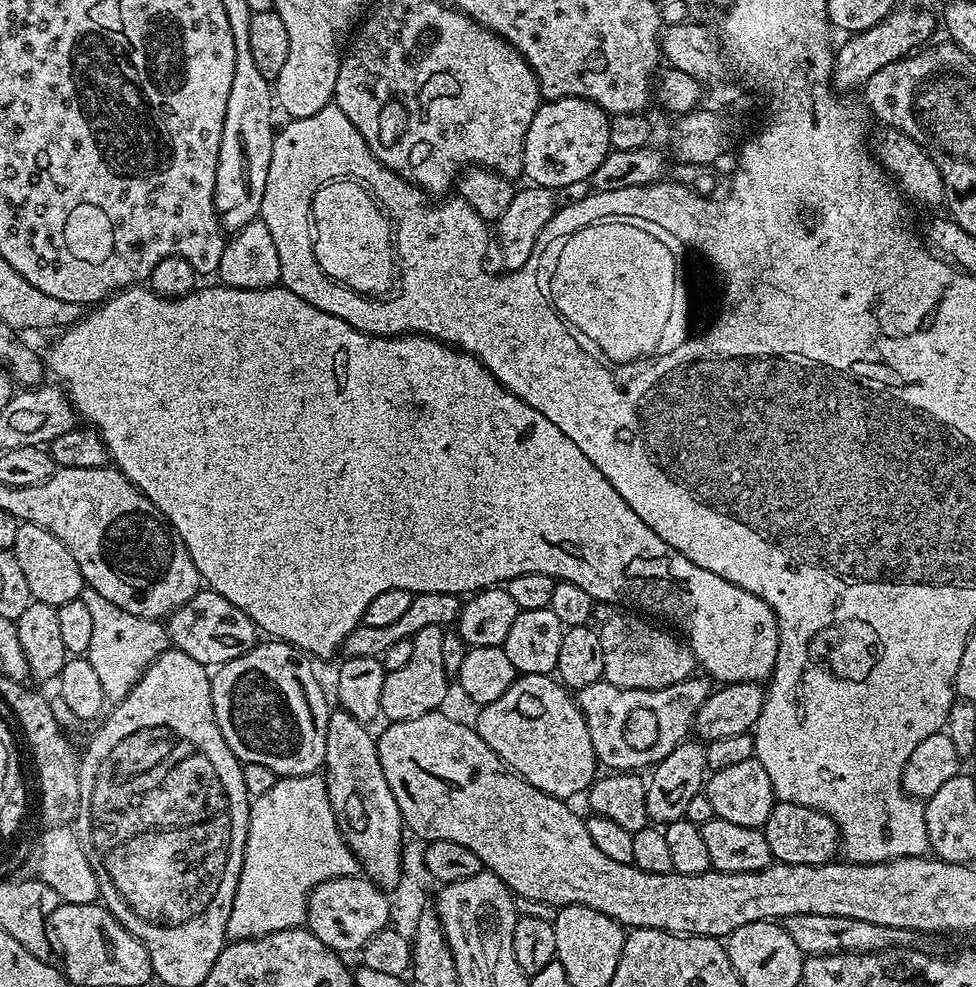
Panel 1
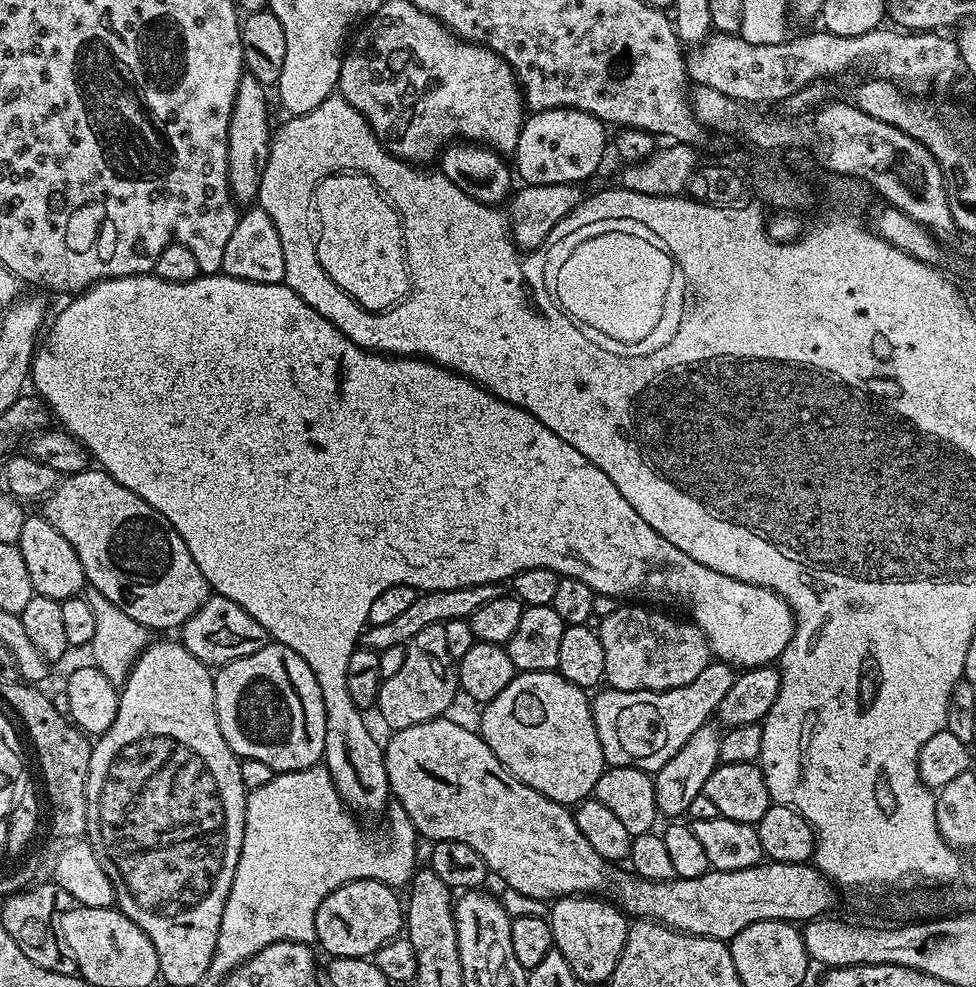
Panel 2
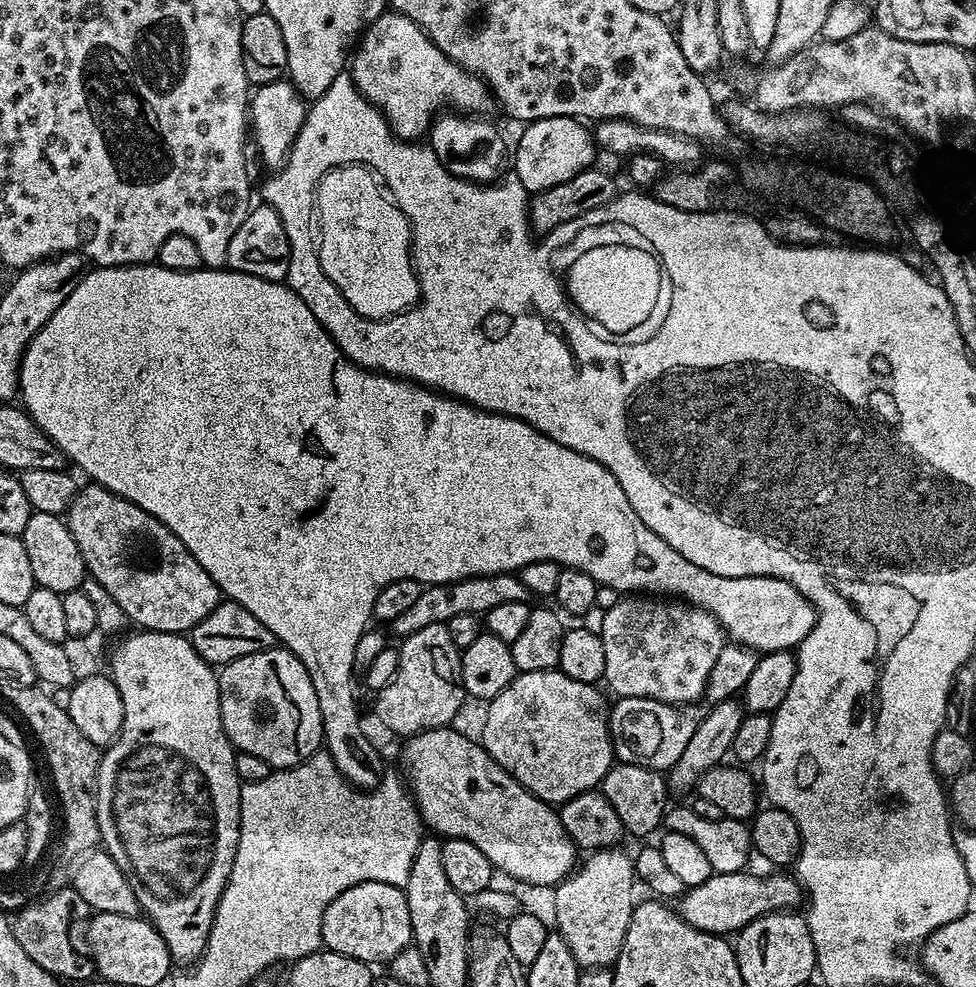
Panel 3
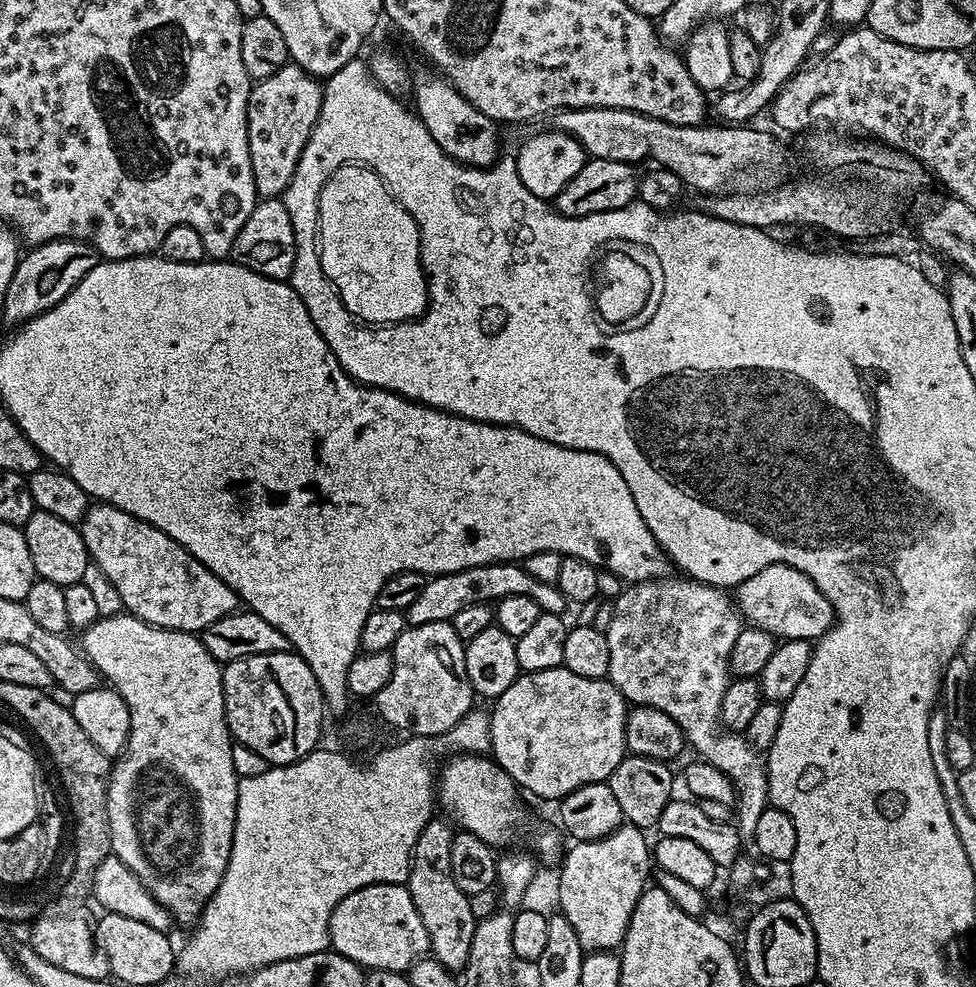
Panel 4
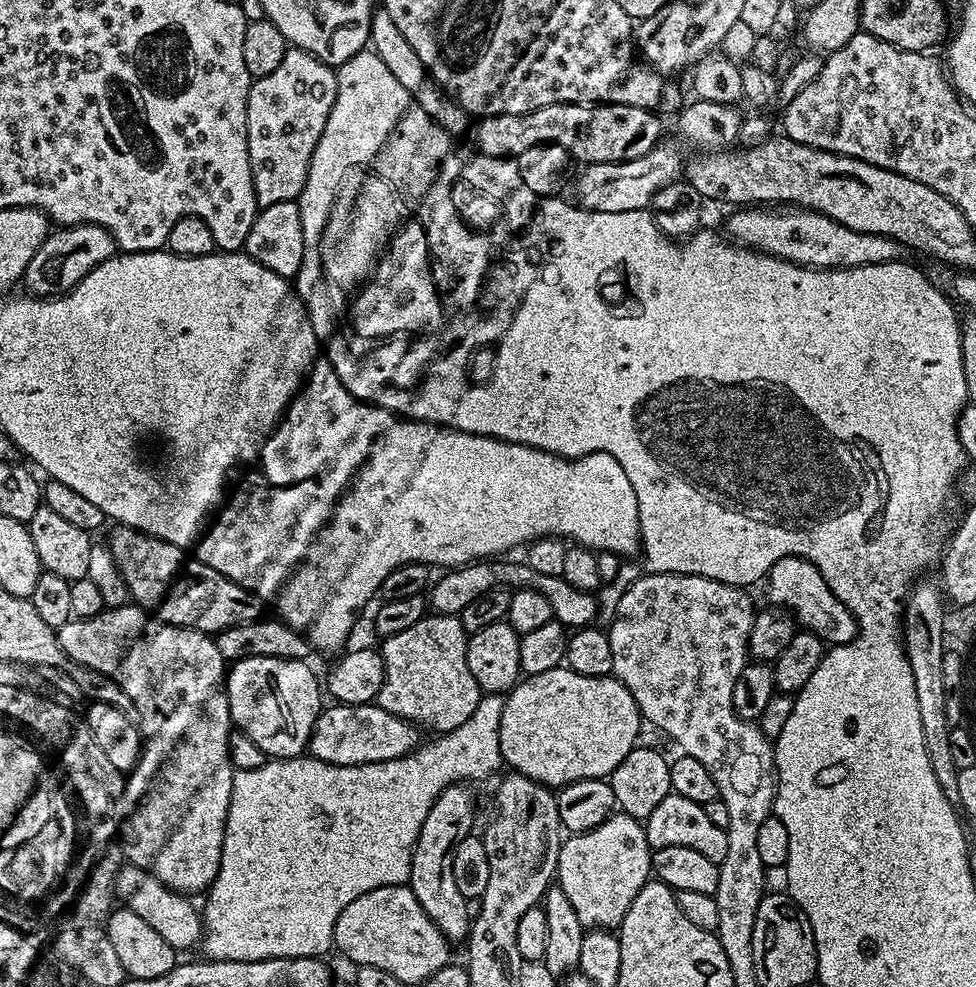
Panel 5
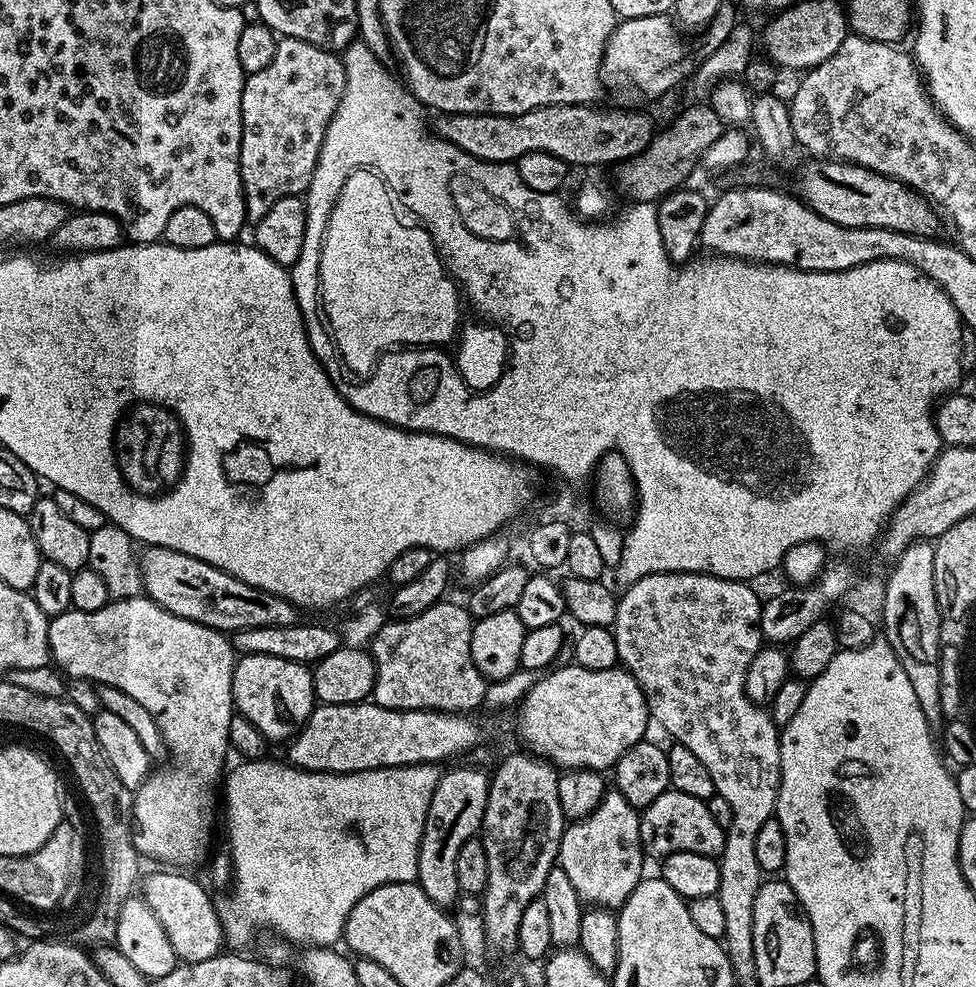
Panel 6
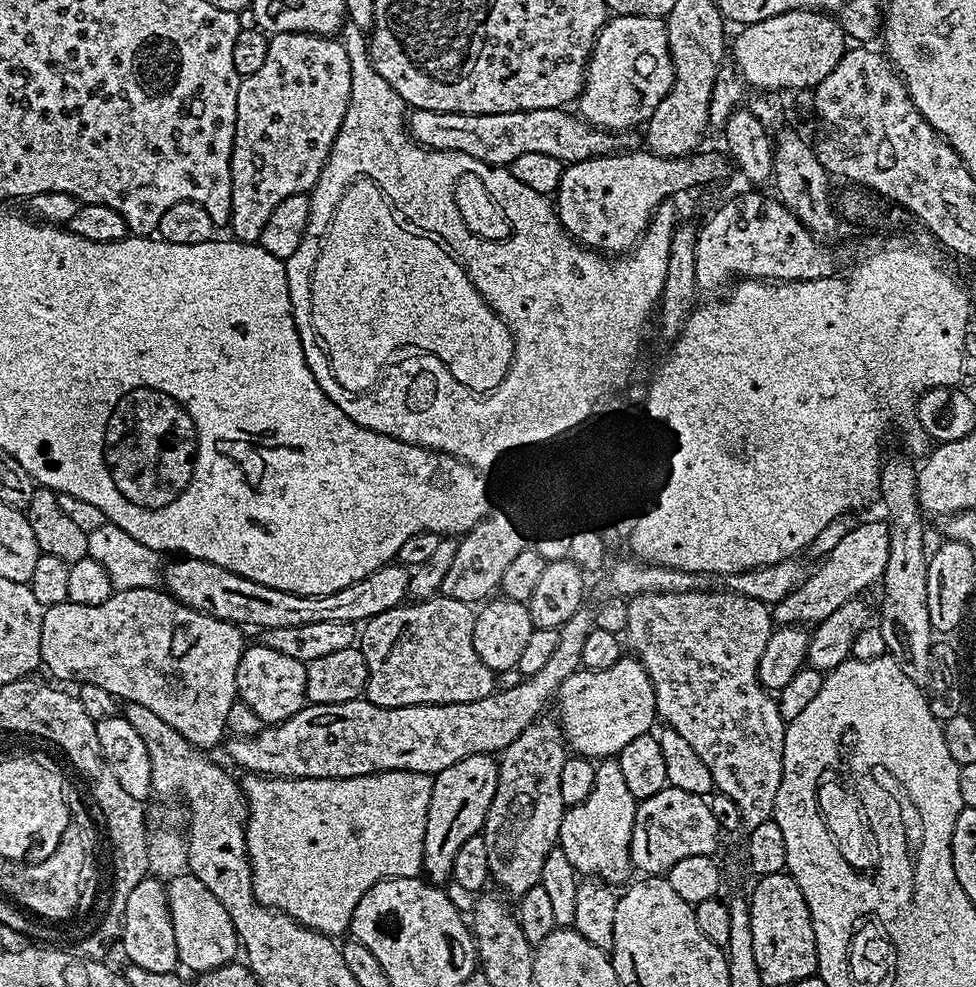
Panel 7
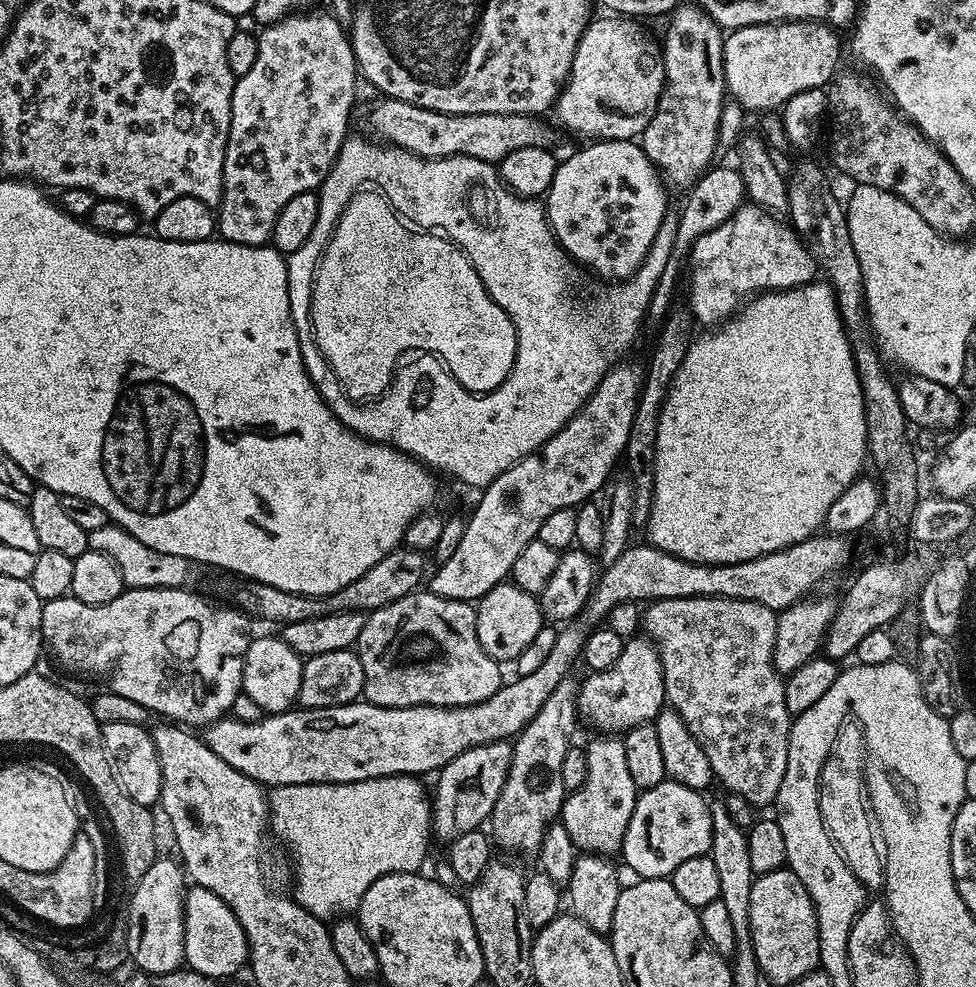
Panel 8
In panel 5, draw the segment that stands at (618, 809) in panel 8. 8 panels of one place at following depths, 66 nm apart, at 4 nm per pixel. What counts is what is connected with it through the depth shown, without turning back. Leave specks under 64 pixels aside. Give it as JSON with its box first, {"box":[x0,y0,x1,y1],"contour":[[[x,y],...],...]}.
{"box":[555,811,653,929],"contour":[[[617,811],[606,822],[602,822],[602,826],[589,832],[569,835],[561,843],[555,879],[558,881],[562,894],[566,894],[566,898],[570,898],[570,906],[574,906],[574,914],[578,914],[578,922],[584,929],[619,929],[622,918],[626,918],[626,910],[630,910],[630,902],[634,902],[634,898],[638,898],[638,890],[642,890],[642,886],[647,884],[653,875],[653,851],[644,833],[644,824],[621,811]]]}

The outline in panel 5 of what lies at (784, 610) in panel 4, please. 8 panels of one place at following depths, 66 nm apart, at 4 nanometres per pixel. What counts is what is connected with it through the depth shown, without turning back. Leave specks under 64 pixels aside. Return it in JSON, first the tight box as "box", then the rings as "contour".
{"box":[766,556,858,645],"contour":[[[787,556],[776,561],[766,577],[768,596],[773,605],[794,613],[797,625],[813,632],[829,645],[849,644],[856,638],[858,625],[854,614],[835,594],[826,586],[820,577],[818,566],[811,564],[806,558]]]}

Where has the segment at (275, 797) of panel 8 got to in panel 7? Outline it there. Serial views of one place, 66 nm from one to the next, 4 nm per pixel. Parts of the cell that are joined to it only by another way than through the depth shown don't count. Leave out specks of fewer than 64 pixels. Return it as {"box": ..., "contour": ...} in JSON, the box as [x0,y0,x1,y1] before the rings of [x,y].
{"box":[243,770,433,938],"contour":[[[394,770],[393,772],[375,772],[369,776],[354,778],[286,778],[285,776],[257,776],[248,774],[243,777],[244,803],[248,806],[248,818],[244,826],[248,864],[252,867],[252,889],[258,903],[278,912],[285,912],[299,924],[305,924],[310,930],[321,932],[323,936],[340,938],[351,929],[354,918],[354,906],[362,902],[362,894],[383,880],[420,876],[424,867],[424,839],[426,838],[426,814],[430,810],[433,777],[426,772]]]}

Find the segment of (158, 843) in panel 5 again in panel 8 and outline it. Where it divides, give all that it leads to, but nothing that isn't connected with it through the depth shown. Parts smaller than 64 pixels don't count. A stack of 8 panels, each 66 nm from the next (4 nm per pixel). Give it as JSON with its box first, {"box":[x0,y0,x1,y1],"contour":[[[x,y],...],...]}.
{"box":[40,588,250,726],"contour":[[[129,588],[114,602],[105,604],[87,604],[77,596],[71,594],[62,598],[45,600],[42,604],[42,626],[40,627],[40,638],[45,649],[52,651],[52,656],[68,672],[77,672],[80,676],[93,676],[101,680],[103,687],[114,694],[122,694],[122,698],[130,698],[130,702],[138,702],[146,706],[149,713],[156,712],[168,722],[175,722],[181,726],[207,726],[215,720],[227,717],[234,706],[234,698],[242,690],[242,670],[244,669],[244,655],[248,649],[250,633],[248,633],[249,617],[235,606],[227,603],[215,604],[204,596],[199,596],[192,588]]]}

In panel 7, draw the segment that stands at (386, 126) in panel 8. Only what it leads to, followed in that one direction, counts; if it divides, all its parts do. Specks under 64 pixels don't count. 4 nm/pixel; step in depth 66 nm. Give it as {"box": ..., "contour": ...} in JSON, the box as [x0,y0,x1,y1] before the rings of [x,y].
{"box":[406,108,637,166],"contour":[[[417,108],[407,117],[406,127],[412,139],[423,148],[470,154],[470,158],[478,158],[478,162],[497,166],[511,166],[522,154],[550,154],[550,158],[575,162],[637,147],[635,131],[597,128],[575,111],[568,111],[572,110],[547,108],[506,114],[462,114]]]}

